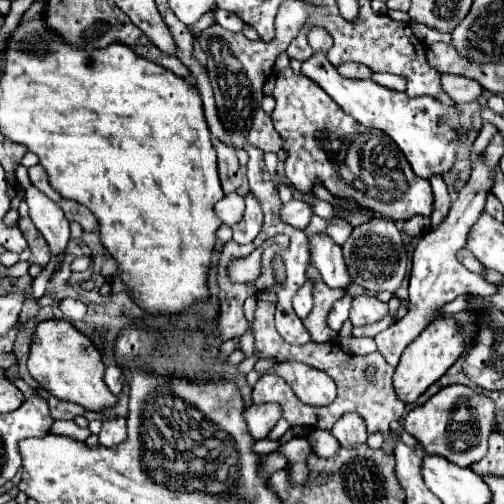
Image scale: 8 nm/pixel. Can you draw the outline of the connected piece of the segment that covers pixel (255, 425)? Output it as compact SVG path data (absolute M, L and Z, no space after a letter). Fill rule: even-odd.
M267 402L267 404L257 404L257 406L249 406L245 412L245 420L249 426L249 432L255 440L259 438L267 438L267 434L273 430L273 426L277 424L277 420L283 416L283 408L275 402Z

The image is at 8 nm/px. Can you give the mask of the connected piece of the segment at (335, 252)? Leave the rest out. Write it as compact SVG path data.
M325 234L311 236L309 246L311 246L311 262L315 262L325 284L331 286L331 288L347 290L349 284L351 284L351 276L347 272L345 260L343 260L341 246L337 246Z

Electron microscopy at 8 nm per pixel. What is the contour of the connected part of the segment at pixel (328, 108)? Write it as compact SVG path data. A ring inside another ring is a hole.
M291 68L277 74L273 98L277 102L273 110L273 124L283 138L287 150L285 178L303 194L309 194L315 182L321 182L333 196L349 196L363 206L371 206L375 214L391 218L393 222L409 220L413 216L431 216L433 192L427 180L411 174L409 162L399 154L395 142L387 138L369 140L363 144L363 134L381 134L369 130L345 114L331 96L321 90L311 78L295 74Z

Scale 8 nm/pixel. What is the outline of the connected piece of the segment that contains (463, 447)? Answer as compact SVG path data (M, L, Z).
M453 384L439 390L425 406L413 408L405 418L405 430L421 442L423 450L431 456L443 456L449 462L469 468L487 454L487 436L495 420L495 402L473 392L467 386Z

